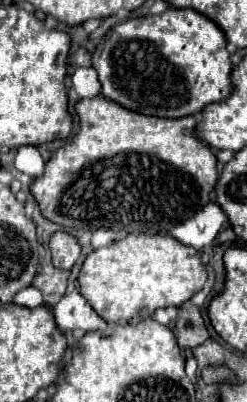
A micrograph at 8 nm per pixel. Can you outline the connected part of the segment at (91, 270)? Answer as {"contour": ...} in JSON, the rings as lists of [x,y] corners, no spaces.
{"contour":[[[130,234],[106,248],[86,256],[78,282],[80,292],[106,322],[152,316],[158,308],[182,306],[208,280],[206,264],[192,246],[178,242],[170,234]]]}

